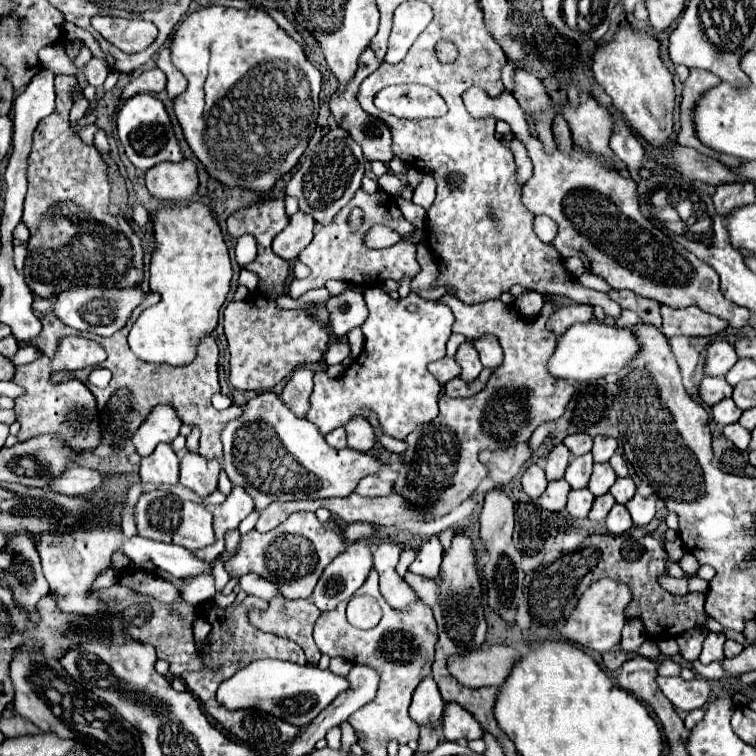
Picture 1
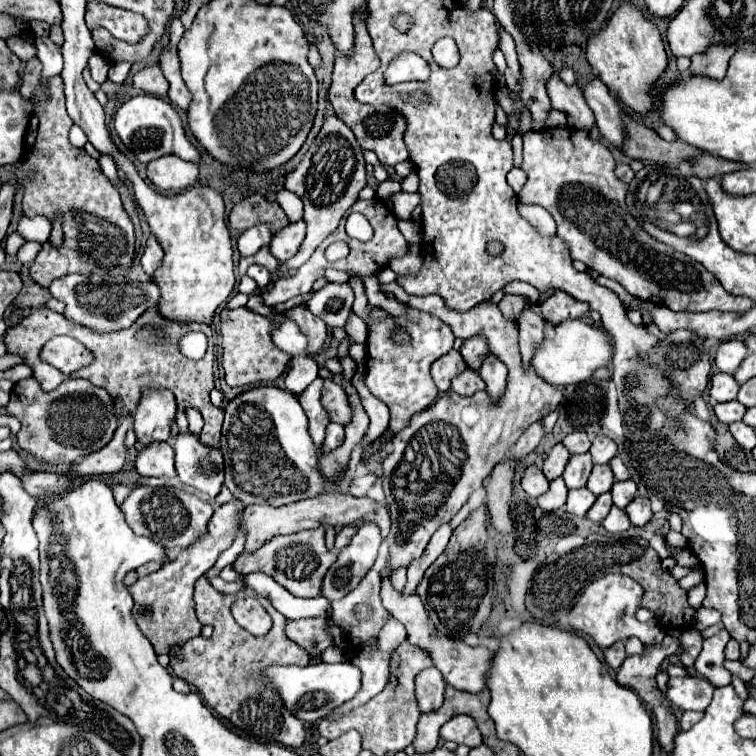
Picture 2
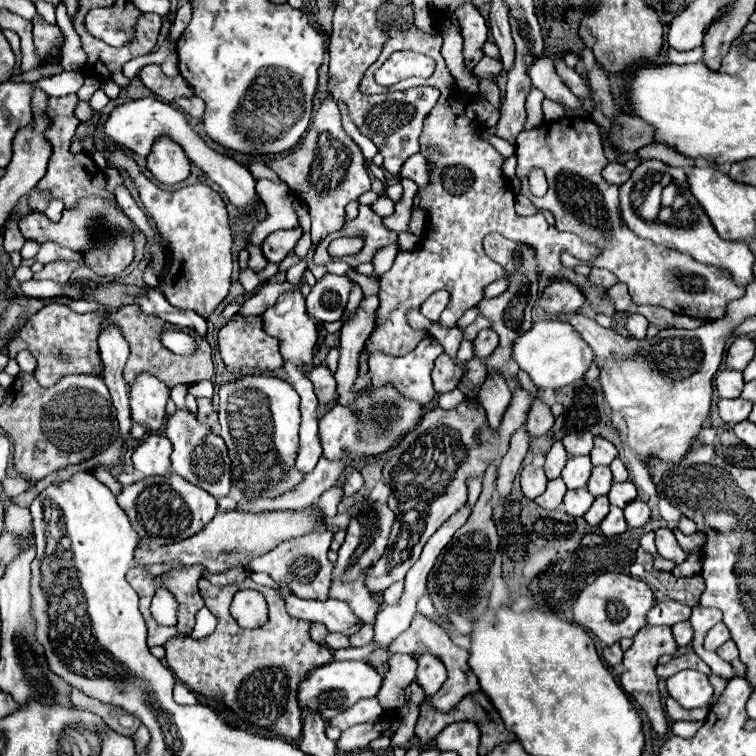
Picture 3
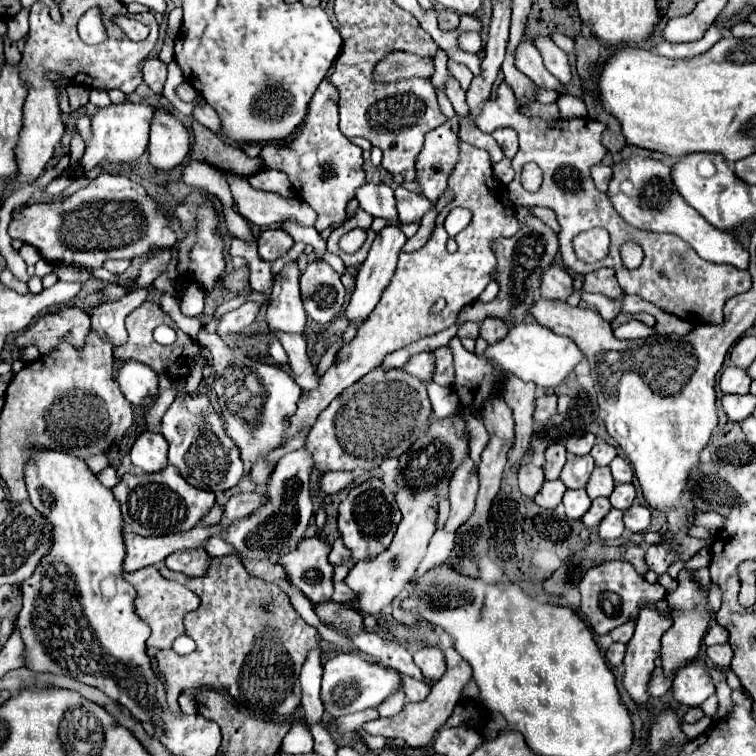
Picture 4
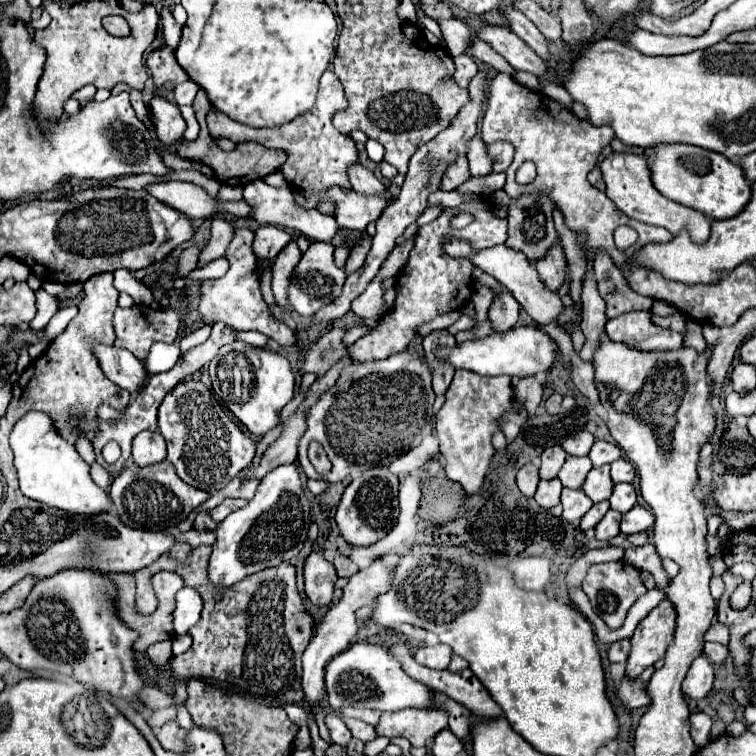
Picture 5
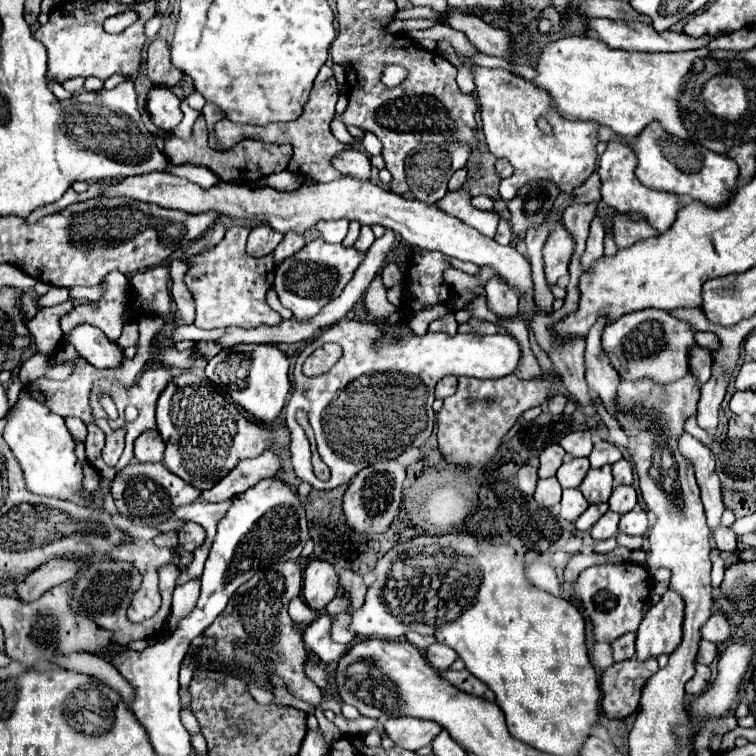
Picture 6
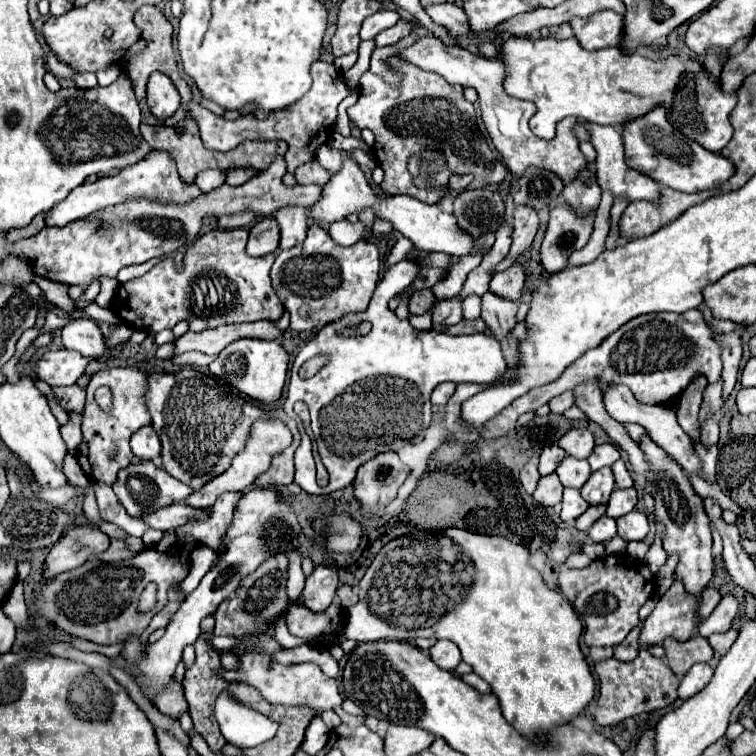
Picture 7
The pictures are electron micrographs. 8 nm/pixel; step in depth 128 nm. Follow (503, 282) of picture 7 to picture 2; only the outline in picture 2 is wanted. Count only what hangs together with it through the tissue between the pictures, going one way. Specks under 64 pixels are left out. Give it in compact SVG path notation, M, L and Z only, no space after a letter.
M472 336L472 338L464 340L464 344L462 344L462 348L460 348L460 354L462 354L464 362L468 364L468 368L474 370L474 372L478 372L484 356L488 354L486 340L484 340L482 336Z

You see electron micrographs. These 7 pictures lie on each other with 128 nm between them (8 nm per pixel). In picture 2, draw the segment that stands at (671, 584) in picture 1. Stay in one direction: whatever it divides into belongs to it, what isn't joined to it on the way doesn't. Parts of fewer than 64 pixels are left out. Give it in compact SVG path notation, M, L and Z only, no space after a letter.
M698 566L698 574L688 574L688 576L680 578L680 580L678 580L678 584L680 584L680 588L690 590L690 588L694 588L696 584L700 584L702 580L704 580L704 576L702 576L702 568Z

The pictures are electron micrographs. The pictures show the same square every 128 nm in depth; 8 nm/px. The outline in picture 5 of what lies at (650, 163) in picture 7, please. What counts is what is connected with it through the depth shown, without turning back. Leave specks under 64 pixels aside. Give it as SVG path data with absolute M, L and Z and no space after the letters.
M662 144L654 148L652 162L654 186L674 202L694 208L710 220L724 220L740 214L750 200L750 184L740 166L732 164L724 154L688 144Z

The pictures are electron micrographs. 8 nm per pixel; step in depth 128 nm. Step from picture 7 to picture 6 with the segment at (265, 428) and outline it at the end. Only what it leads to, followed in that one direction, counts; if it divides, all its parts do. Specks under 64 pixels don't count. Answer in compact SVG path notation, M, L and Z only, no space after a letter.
M266 450L250 460L240 460L240 464L228 476L224 476L212 490L204 490L202 498L208 502L230 500L240 492L252 488L256 482L276 476L280 466L280 456L272 450Z

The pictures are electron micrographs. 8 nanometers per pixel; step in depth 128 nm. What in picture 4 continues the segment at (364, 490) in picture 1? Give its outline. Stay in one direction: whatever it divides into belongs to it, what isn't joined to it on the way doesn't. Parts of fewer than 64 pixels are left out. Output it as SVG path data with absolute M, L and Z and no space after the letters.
M326 472L322 478L320 478L320 488L326 492L326 494L334 494L334 492L340 492L344 488L348 488L354 480L354 474L352 472Z

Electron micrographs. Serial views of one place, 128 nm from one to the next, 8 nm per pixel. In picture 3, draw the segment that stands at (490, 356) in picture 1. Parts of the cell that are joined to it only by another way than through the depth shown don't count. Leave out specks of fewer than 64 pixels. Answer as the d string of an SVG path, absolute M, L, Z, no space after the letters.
M488 372L486 374L486 382L482 384L478 396L480 404L486 410L486 418L490 422L490 428L496 430L500 426L502 414L506 412L512 392L508 388L508 382L504 380L504 376L496 376L496 372Z

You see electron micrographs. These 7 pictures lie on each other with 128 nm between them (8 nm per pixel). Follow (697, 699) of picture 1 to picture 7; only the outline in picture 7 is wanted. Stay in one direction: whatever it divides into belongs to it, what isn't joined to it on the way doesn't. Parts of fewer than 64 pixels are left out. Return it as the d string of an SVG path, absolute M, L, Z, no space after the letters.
M694 664L682 678L680 688L678 688L678 696L682 700L688 700L690 696L698 694L712 678L712 668L708 664Z

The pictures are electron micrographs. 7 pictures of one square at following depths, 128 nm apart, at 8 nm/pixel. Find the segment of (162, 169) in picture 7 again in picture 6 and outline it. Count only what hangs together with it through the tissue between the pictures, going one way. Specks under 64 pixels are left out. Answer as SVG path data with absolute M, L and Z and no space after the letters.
M150 172L140 176L128 176L122 180L122 184L108 188L102 196L126 196L142 202L150 202L162 208L174 208L190 214L200 212L218 212L222 216L230 218L246 218L254 224L270 224L274 230L286 234L296 232L304 234L308 228L312 228L318 220L356 220L360 224L380 224L384 228L394 230L400 234L408 244L420 246L426 250L438 250L450 258L468 260L476 266L490 266L494 268L494 274L500 276L508 286L514 290L520 290L522 294L530 294L534 290L532 280L532 268L530 262L514 248L514 246L502 246L494 238L482 236L476 228L464 224L462 220L438 210L436 206L428 206L424 202L402 198L400 194L394 194L390 190L382 190L380 186L372 182L362 182L350 176L342 176L340 180L328 182L328 184L314 184L316 190L310 190L310 184L302 184L298 190L292 192L278 192L274 188L248 188L244 184L226 184L220 182L212 188L200 188L194 182L188 182L184 178L166 174L166 172Z

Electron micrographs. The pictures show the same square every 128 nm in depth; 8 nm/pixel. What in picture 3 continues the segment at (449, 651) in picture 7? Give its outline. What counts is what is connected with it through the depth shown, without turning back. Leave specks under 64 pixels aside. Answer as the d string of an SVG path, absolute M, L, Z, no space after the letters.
M424 654L420 658L420 662L418 662L416 684L424 690L426 698L434 696L442 688L444 680L446 680L446 668L444 668L444 664L436 656Z

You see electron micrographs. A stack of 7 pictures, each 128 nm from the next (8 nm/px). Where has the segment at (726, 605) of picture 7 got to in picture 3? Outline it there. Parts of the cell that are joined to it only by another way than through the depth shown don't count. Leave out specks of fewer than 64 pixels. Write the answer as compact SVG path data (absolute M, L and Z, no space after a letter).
M718 622L708 634L706 634L706 640L704 640L704 648L706 650L712 650L712 652L716 652L726 640L730 640L730 632L728 632L728 628L726 628L726 624L722 624L722 622Z

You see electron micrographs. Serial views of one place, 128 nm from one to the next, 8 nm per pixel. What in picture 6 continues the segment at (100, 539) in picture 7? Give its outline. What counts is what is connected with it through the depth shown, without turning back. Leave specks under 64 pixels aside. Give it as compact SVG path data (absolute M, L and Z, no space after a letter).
M54 558L50 562L46 562L44 566L40 566L36 572L30 572L24 582L20 582L16 586L16 596L22 602L30 602L30 600L38 600L46 590L50 590L52 586L58 586L70 578L76 576L78 568L80 568L80 560L72 558L72 560L60 560Z

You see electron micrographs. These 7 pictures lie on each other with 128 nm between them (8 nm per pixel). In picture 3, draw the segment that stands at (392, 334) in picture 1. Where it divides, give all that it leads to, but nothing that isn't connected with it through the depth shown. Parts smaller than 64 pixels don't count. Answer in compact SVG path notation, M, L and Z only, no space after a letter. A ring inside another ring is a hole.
M426 334L418 348L414 348L410 354L406 356L388 356L384 352L372 352L370 356L370 376L372 376L372 386L374 388L380 388L380 386L386 386L386 384L392 384L402 396L408 396L410 400L416 400L418 404L426 406L430 404L434 398L436 398L436 390L432 388L432 378L430 378L430 372L432 372L432 366L434 366L434 360L444 352L444 348L440 346L440 342ZM286 362L284 370L288 372L288 382L294 386L294 390L300 394L300 412L302 412L302 426L300 426L300 450L296 458L296 468L300 468L304 474L312 472L318 458L322 456L320 446L320 434L318 434L318 400L314 394L314 386L304 374L296 370L294 364Z

